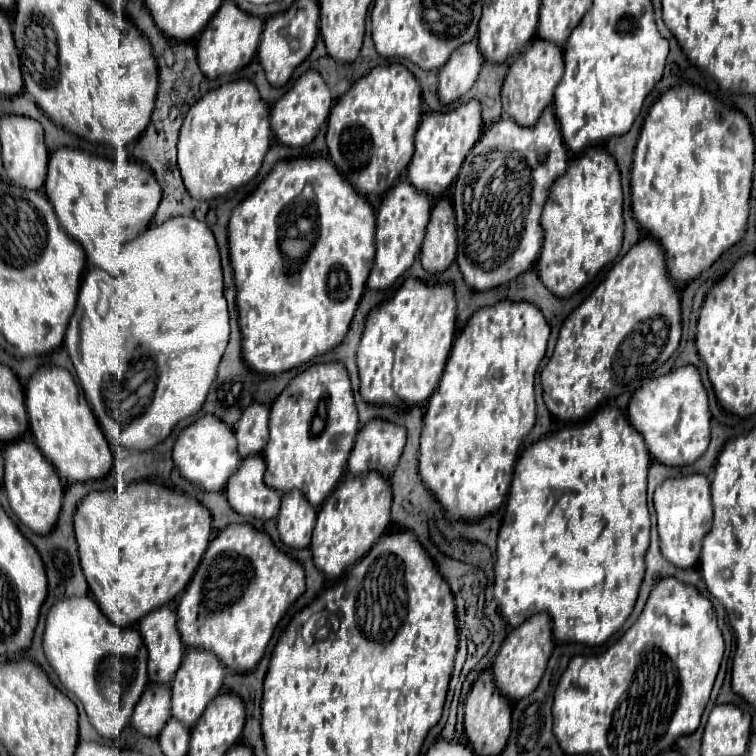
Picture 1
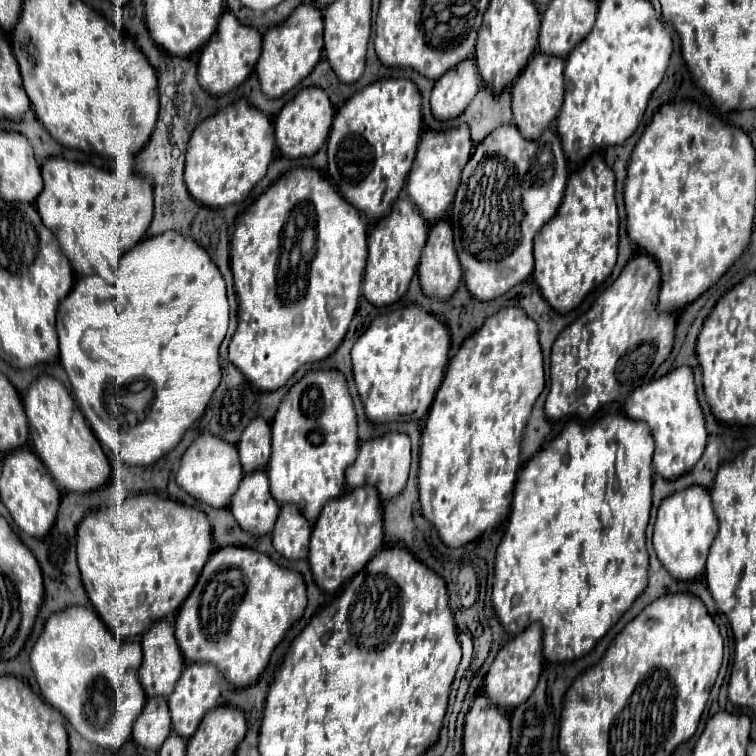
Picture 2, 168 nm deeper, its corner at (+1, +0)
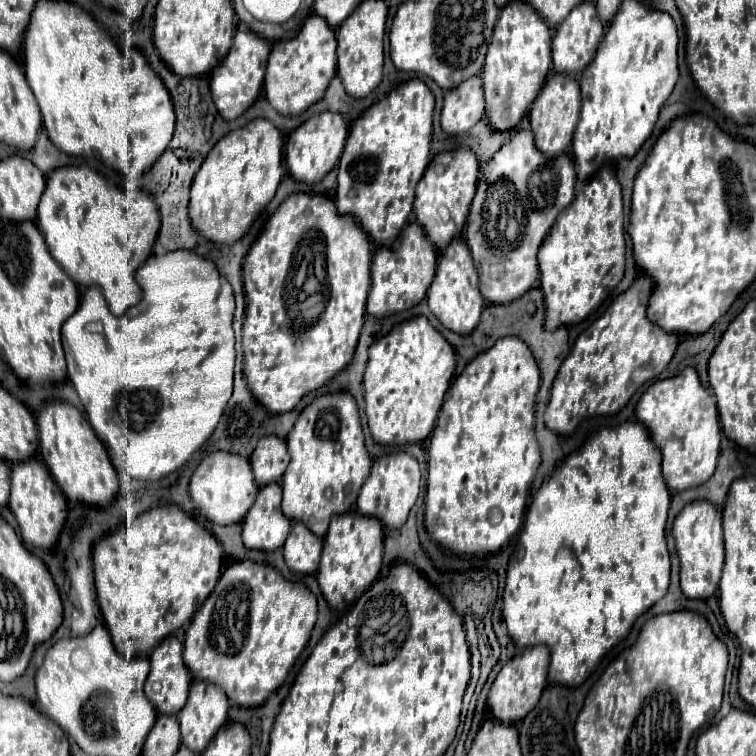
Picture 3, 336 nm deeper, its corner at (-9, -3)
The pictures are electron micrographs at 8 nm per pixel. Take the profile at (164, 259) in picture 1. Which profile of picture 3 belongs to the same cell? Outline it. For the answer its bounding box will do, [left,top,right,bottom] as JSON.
[61,250,235,480]

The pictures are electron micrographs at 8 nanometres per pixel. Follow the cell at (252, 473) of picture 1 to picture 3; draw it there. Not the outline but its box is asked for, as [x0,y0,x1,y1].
[243,482,291,552]

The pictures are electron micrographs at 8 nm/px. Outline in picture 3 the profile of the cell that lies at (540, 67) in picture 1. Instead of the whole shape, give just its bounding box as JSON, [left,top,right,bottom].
[529,72,581,158]

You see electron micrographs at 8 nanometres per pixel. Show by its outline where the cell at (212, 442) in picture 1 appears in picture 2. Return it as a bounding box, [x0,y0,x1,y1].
[175,433,243,507]

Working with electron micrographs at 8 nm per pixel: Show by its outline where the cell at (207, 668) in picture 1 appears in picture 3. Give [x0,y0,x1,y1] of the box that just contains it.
[177,680,229,754]

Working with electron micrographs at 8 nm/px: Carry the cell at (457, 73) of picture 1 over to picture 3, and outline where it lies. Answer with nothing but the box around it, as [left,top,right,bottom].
[441,76,483,134]

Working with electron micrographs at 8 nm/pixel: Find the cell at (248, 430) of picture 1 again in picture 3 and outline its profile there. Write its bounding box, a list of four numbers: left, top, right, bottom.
[249,436,289,488]

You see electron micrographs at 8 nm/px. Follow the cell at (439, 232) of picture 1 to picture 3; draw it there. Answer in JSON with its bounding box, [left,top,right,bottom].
[427,238,485,334]

